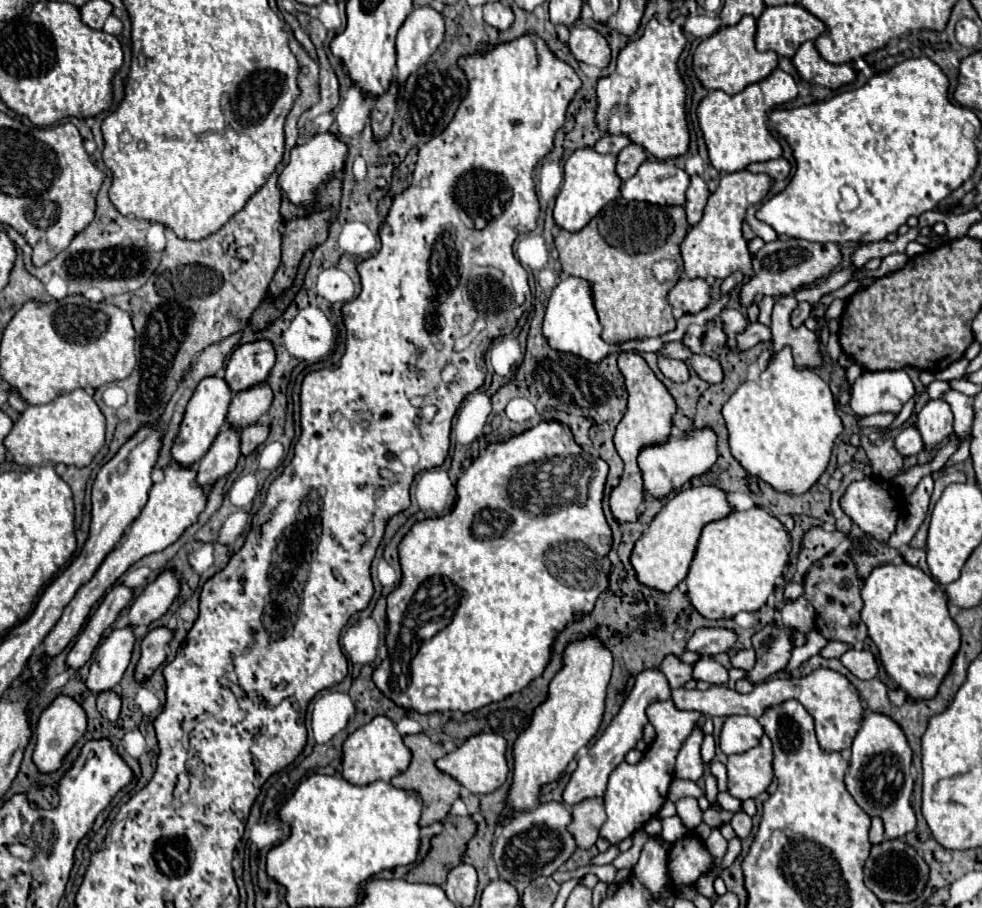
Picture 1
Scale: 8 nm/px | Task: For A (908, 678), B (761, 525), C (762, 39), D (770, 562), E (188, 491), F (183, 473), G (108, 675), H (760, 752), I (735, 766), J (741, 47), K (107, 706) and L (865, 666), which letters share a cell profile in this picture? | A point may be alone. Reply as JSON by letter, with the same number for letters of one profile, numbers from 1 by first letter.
{"A":1,"B":2,"C":3,"D":2,"E":4,"F":4,"G":5,"H":6,"I":6,"J":7,"K":8,"L":9}

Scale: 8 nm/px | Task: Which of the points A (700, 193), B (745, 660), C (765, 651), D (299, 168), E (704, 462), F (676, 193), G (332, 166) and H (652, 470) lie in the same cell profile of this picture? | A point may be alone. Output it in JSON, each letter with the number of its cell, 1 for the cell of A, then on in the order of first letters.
{"A":1,"B":2,"C":3,"D":4,"E":5,"F":6,"G":4,"H":5}

